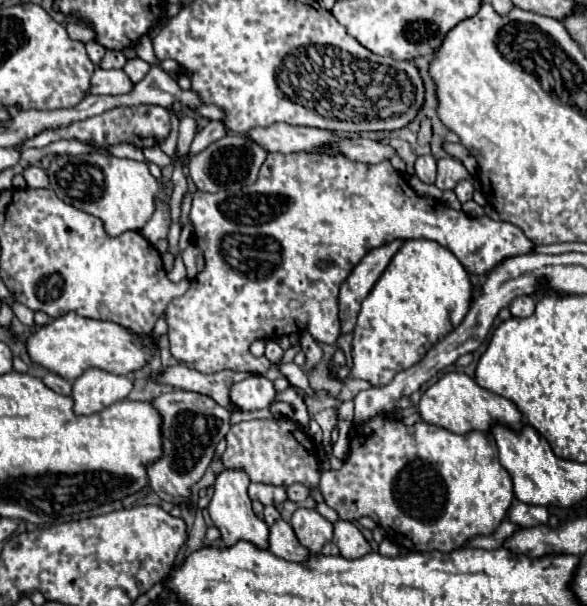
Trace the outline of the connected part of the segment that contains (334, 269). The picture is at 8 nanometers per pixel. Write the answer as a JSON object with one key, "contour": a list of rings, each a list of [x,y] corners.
{"contour":[[[294,152],[294,154],[268,154],[260,176],[256,180],[254,186],[242,188],[240,194],[230,194],[230,192],[216,192],[216,194],[208,194],[208,192],[196,192],[194,194],[194,202],[192,202],[192,210],[190,210],[190,220],[194,224],[194,244],[202,248],[204,252],[204,272],[200,272],[192,282],[190,288],[184,296],[174,298],[168,308],[166,308],[166,318],[168,318],[168,336],[170,336],[170,352],[178,362],[186,362],[190,364],[194,370],[202,372],[202,374],[214,374],[220,370],[244,370],[244,372],[254,372],[254,374],[266,374],[270,370],[270,362],[266,360],[256,360],[256,358],[248,358],[248,348],[254,340],[260,338],[280,338],[284,334],[298,334],[298,332],[310,332],[312,338],[316,342],[326,342],[326,344],[334,344],[336,338],[340,336],[340,326],[338,326],[338,308],[336,308],[336,298],[338,298],[338,286],[342,284],[342,280],[346,280],[346,276],[350,276],[354,264],[358,264],[358,260],[362,260],[362,256],[366,256],[366,252],[370,252],[370,248],[380,248],[382,244],[390,244],[390,240],[412,240],[412,238],[428,238],[434,240],[438,244],[442,244],[444,248],[448,248],[466,268],[468,274],[488,274],[490,268],[494,268],[494,264],[500,264],[502,260],[506,260],[506,256],[522,256],[526,252],[534,250],[534,242],[530,238],[526,238],[526,234],[510,224],[510,222],[496,222],[488,216],[482,218],[470,218],[466,216],[462,210],[452,210],[446,204],[442,204],[440,200],[434,198],[426,198],[426,196],[418,196],[410,184],[406,182],[406,178],[396,172],[392,168],[392,164],[388,160],[380,162],[380,164],[362,164],[362,162],[354,162],[354,160],[346,160],[346,156],[326,156],[326,154],[306,154],[306,152]]]}

